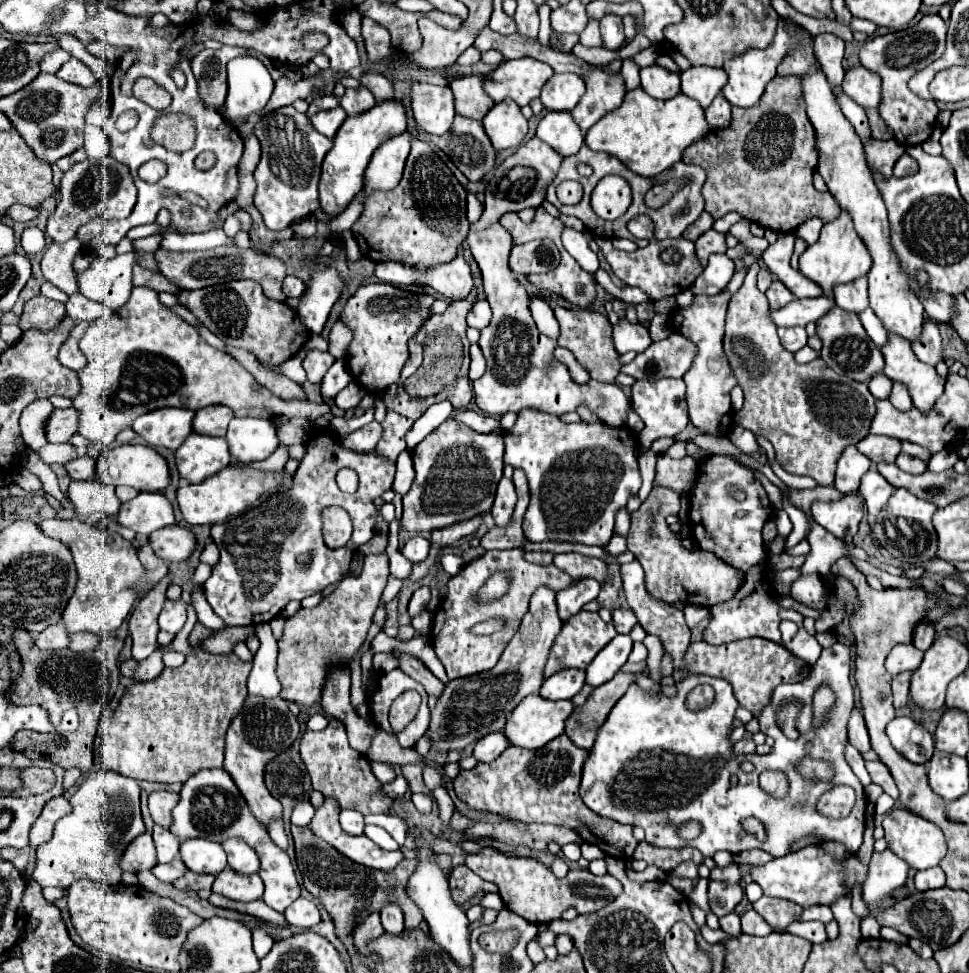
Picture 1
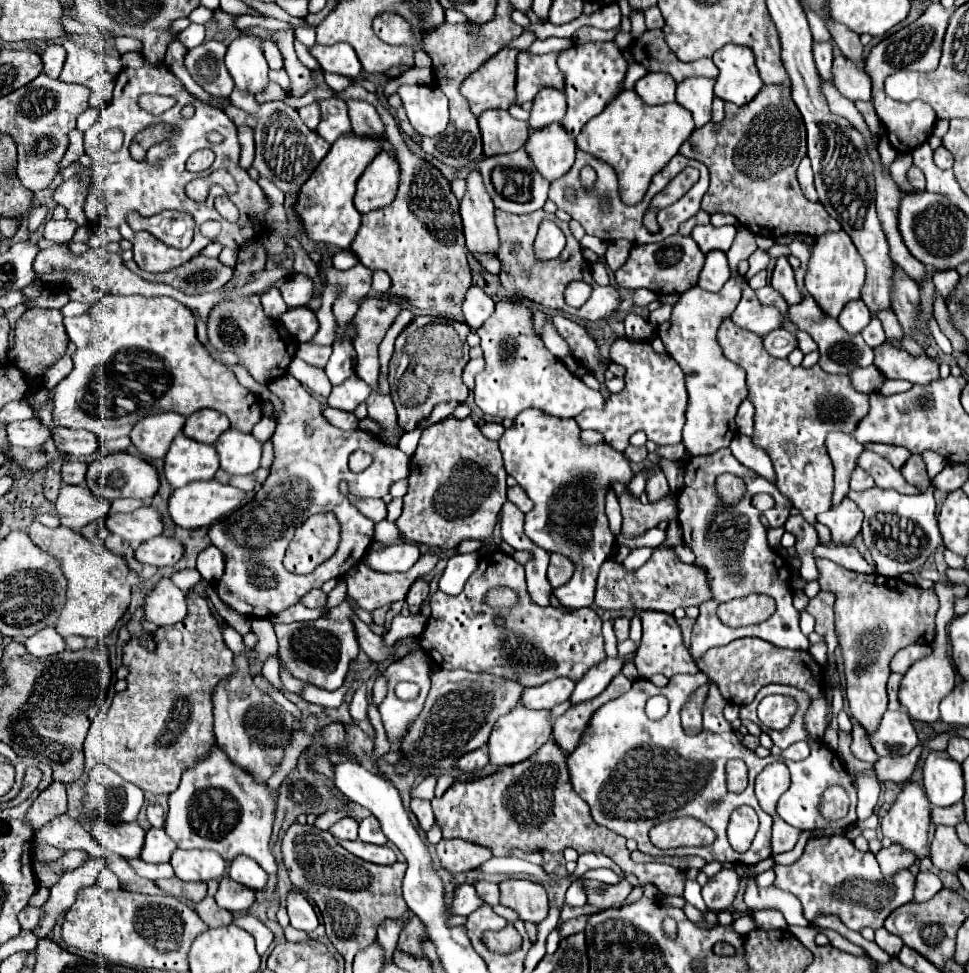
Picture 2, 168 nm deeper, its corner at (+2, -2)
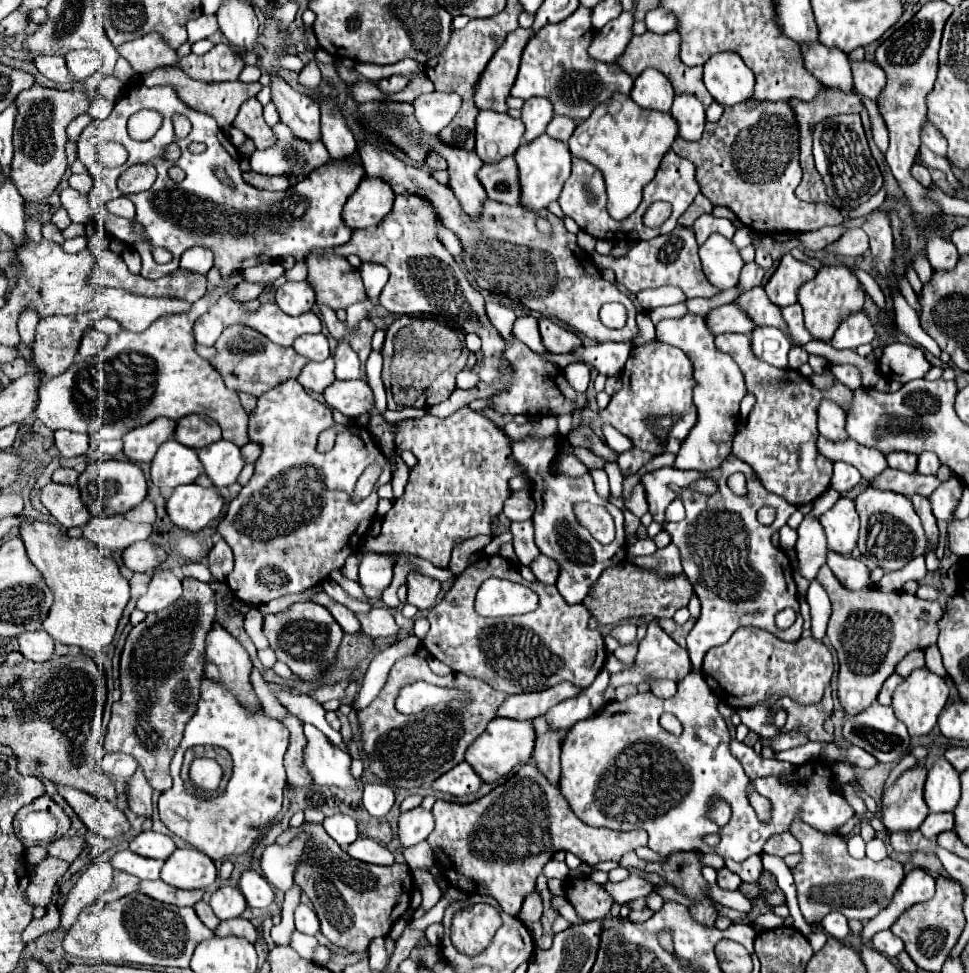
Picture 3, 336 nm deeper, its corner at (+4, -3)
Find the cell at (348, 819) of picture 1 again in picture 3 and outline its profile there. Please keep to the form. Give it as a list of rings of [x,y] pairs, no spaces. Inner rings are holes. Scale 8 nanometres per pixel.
[[[332,815],[324,819],[324,829],[326,833],[338,843],[342,845],[342,849],[346,849],[352,841],[358,839],[358,829],[356,829],[356,821],[348,815]]]

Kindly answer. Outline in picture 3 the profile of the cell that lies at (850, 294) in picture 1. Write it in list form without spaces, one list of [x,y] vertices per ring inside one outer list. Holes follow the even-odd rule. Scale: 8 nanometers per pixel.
[[[864,311],[848,315],[832,337],[832,347],[836,349],[856,349],[858,345],[870,343],[874,339],[874,327]]]

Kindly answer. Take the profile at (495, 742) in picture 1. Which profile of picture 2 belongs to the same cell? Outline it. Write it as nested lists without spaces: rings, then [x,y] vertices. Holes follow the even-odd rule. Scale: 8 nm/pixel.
[[[484,746],[484,748],[478,748],[478,750],[474,750],[474,752],[468,752],[466,756],[462,756],[462,758],[456,762],[458,770],[462,770],[462,772],[474,772],[474,770],[480,770],[480,768],[484,768],[486,764],[488,764],[486,746]]]

